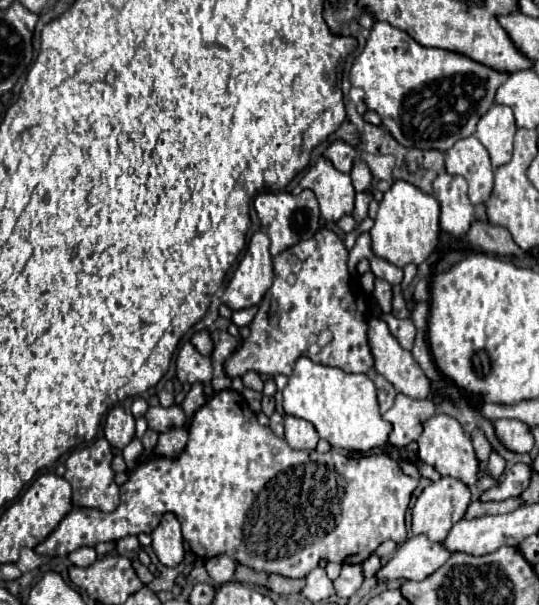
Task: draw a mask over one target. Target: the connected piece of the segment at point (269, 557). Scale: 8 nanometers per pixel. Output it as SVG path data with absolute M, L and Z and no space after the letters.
M229 389L219 391L193 415L189 425L189 443L177 459L153 457L139 463L129 481L121 485L121 503L115 511L103 513L97 509L73 509L63 517L57 529L35 547L35 553L67 557L71 551L85 545L93 547L99 541L117 541L127 535L151 533L165 511L179 517L183 539L197 557L211 559L225 553L233 561L255 571L279 573L293 579L307 577L319 561L363 563L383 541L393 539L395 543L403 543L407 539L405 511L419 481L405 475L389 455L362 455L353 459L337 451L295 451L315 449L319 435L309 421L291 415L285 417L285 439L257 423L255 413L249 409L241 393Z

